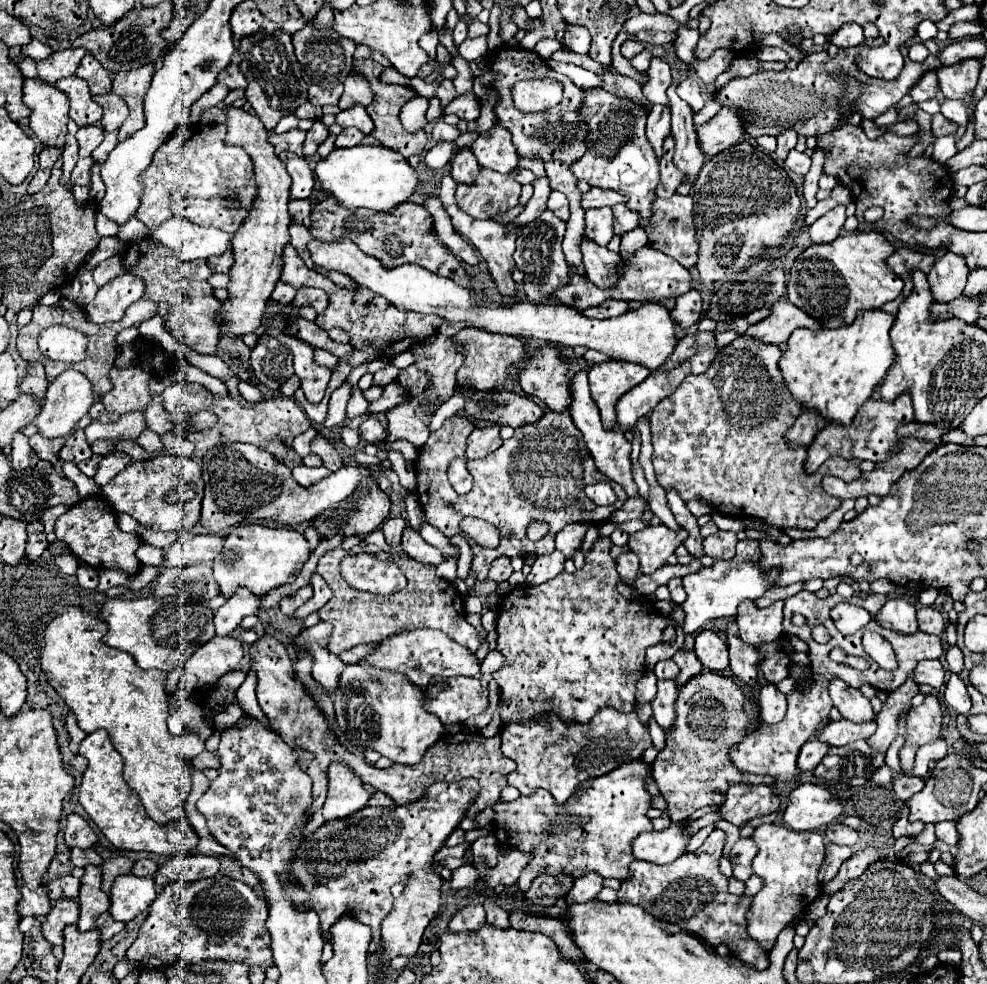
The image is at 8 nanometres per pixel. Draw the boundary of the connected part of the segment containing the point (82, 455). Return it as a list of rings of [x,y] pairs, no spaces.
[[[74,430],[68,438],[66,438],[66,442],[64,442],[64,446],[62,446],[62,450],[60,450],[60,460],[62,462],[74,462],[74,464],[78,464],[78,462],[82,462],[82,460],[86,460],[86,458],[90,458],[92,456],[92,450],[90,450],[90,446],[88,446],[88,440],[86,440],[86,436],[84,436],[84,430]]]

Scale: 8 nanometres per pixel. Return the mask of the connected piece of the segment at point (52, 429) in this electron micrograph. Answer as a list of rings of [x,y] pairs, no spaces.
[[[66,370],[48,386],[40,414],[34,418],[34,424],[44,438],[64,438],[74,430],[78,420],[90,410],[92,404],[94,404],[94,392],[90,380],[76,370]]]

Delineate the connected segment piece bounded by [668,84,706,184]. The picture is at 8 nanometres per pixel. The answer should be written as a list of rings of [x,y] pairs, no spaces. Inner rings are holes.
[[[676,84],[668,88],[668,98],[670,98],[670,112],[672,112],[672,136],[676,142],[676,154],[674,154],[674,164],[676,168],[686,176],[688,184],[694,184],[698,172],[702,170],[702,164],[706,162],[704,154],[698,148],[696,140],[696,128],[692,124],[694,112],[682,104],[682,100],[676,96]]]

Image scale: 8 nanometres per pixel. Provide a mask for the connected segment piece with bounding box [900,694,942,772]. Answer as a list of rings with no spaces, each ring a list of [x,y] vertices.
[[[926,694],[922,706],[912,708],[906,716],[906,742],[900,748],[900,766],[904,772],[912,770],[916,750],[940,736],[940,726],[942,710],[938,706],[938,698],[934,694]]]

